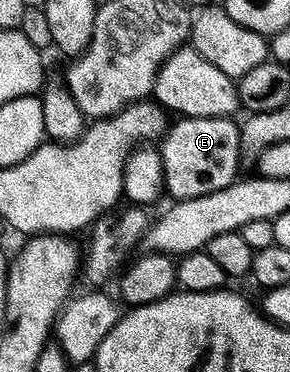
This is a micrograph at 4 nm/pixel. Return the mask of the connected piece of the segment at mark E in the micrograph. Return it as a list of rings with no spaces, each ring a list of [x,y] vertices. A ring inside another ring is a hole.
[[[185,116],[177,119],[178,123],[171,125],[160,138],[160,153],[162,167],[164,168],[164,187],[171,199],[199,198],[231,186],[239,177],[238,161],[244,158],[242,153],[242,132],[239,123],[233,117],[229,118],[188,118]]]

